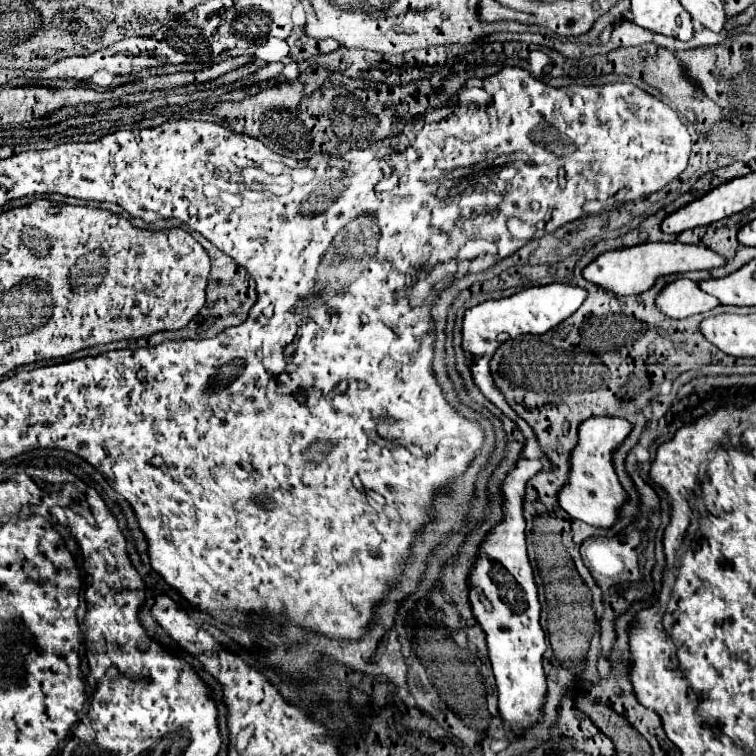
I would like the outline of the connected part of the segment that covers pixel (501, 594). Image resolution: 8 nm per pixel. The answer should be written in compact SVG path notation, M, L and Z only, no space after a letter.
M518 415L512 421L524 437L524 449L516 467L508 471L508 477L502 483L502 521L488 531L486 543L478 547L478 559L474 559L474 571L470 571L470 605L486 635L488 655L498 687L500 715L512 727L512 733L520 733L542 715L540 707L546 693L542 669L546 637L540 627L540 601L526 553L522 497L528 479L540 469L550 469L550 463L542 455L528 423Z

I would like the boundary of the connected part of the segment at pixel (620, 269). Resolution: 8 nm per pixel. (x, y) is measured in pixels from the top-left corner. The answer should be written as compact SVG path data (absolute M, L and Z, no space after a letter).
M640 243L634 247L614 249L598 255L590 265L582 269L582 277L606 291L616 295L638 295L654 285L654 281L662 275L670 273L686 273L696 269L712 269L724 265L726 259L716 255L714 251L700 245L684 245L684 243Z

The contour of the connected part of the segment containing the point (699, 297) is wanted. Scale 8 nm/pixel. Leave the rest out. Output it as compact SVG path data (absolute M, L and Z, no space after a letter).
M676 279L662 287L654 301L656 309L670 319L686 319L696 313L706 313L718 305L718 299L700 291L696 281Z

